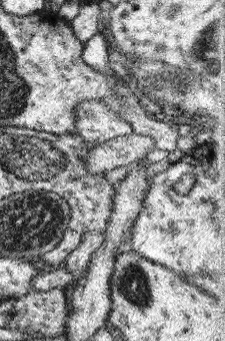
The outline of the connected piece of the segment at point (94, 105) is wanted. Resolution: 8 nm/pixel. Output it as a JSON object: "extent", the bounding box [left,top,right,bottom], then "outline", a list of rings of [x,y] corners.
{"extent":[74,101,132,146],"outline":[[[83,101],[75,111],[74,131],[89,146],[132,132],[131,124],[119,119],[103,101]]]}

